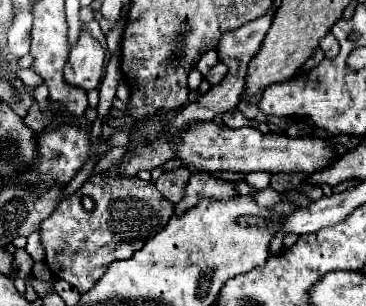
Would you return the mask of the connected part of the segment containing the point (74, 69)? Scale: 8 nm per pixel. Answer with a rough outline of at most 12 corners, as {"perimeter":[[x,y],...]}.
{"perimeter":[[80,31],[64,81],[96,89],[104,77],[102,45]]}

